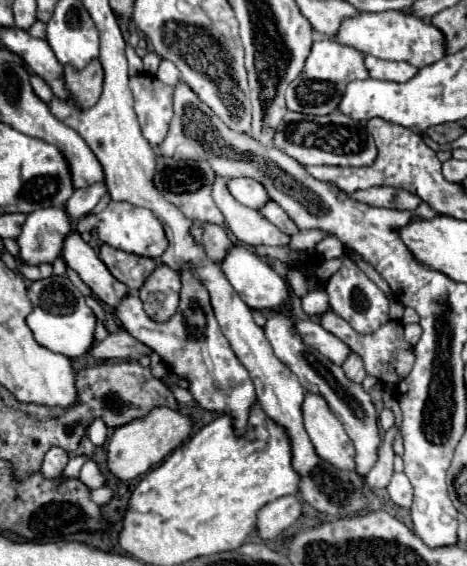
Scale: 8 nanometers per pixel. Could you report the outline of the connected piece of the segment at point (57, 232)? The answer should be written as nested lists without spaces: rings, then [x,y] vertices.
[[[43,208],[31,212],[17,236],[17,260],[25,266],[57,260],[63,248],[61,240],[69,230],[71,222],[63,208]]]

